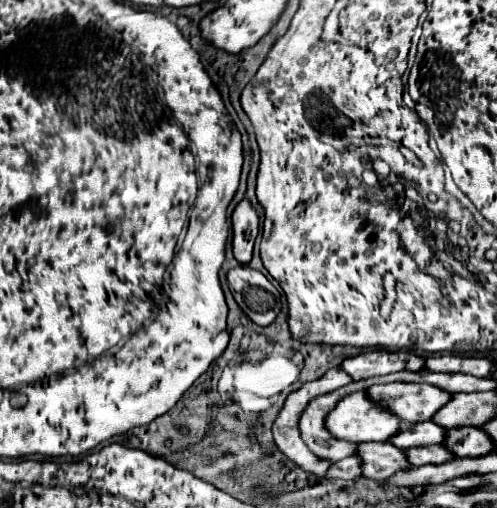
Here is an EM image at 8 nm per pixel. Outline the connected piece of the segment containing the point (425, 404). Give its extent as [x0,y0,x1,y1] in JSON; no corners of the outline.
[366,382,450,424]

